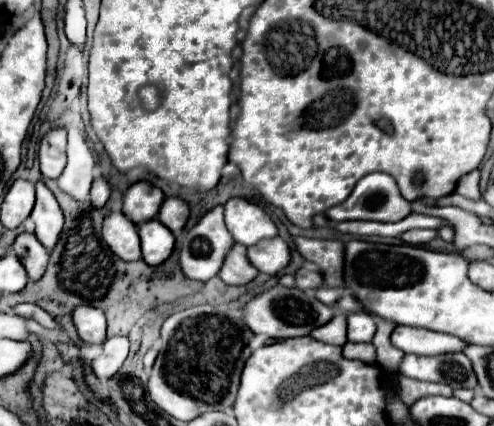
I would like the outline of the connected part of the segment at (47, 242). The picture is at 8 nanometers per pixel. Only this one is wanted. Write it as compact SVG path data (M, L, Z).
M42 180L36 182L36 206L30 214L36 226L36 236L38 240L50 250L58 242L58 234L62 232L64 216L62 210L54 198L54 194L46 188Z

